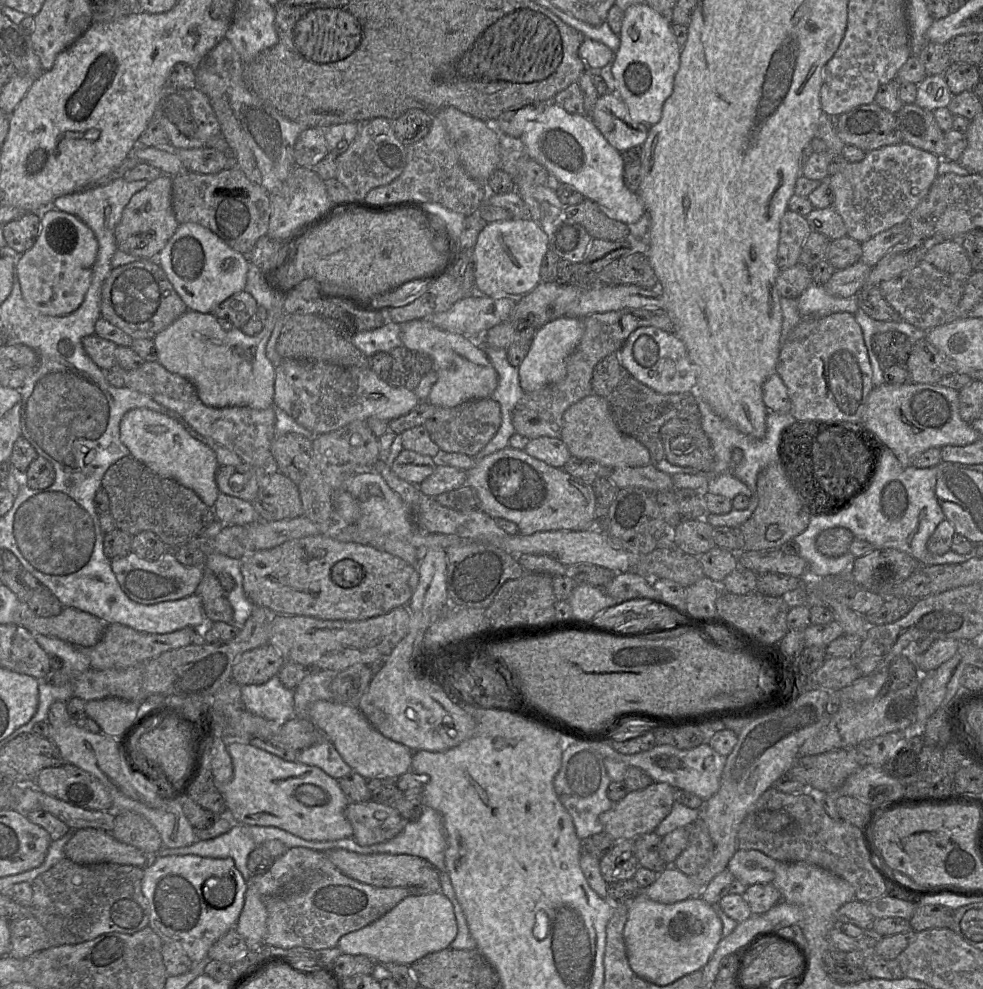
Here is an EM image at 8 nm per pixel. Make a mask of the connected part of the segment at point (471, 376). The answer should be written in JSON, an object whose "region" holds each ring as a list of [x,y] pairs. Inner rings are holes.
{"region":[[[415,319],[401,325],[401,340],[402,346],[427,353],[433,359],[438,379],[427,398],[433,406],[454,407],[468,400],[488,398],[498,386],[498,373],[477,339],[442,330],[428,319]]]}

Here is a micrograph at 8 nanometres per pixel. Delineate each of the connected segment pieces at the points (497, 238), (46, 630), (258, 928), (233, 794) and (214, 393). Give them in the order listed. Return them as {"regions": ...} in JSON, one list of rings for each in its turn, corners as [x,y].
{"regions":[[[[510,219],[486,223],[473,248],[475,287],[489,297],[522,297],[541,283],[540,268],[549,250],[549,235],[533,220]]],[[[64,607],[59,615],[53,617],[39,617],[23,608],[20,623],[33,634],[40,633],[84,647],[95,645],[107,625],[104,620],[73,607]]],[[[248,888],[236,929],[244,938],[249,951],[259,951],[267,932],[267,910],[257,888]]],[[[230,741],[227,751],[232,759],[234,774],[231,781],[220,787],[219,791],[234,824],[277,827],[310,841],[330,841],[352,837],[352,826],[344,814],[349,801],[341,790],[338,780],[316,766],[284,761],[252,746],[248,741]]],[[[187,310],[168,327],[153,338],[157,361],[169,372],[189,380],[196,388],[199,399],[207,406],[250,407],[266,409],[274,405],[274,382],[276,367],[266,355],[266,345],[271,336],[269,328],[254,336],[244,334],[240,328],[226,328],[212,313]]]]}

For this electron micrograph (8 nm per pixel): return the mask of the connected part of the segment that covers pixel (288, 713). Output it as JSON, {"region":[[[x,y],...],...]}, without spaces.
{"region":[[[278,675],[261,685],[241,685],[244,709],[282,725],[294,718],[293,690],[285,688]]]}

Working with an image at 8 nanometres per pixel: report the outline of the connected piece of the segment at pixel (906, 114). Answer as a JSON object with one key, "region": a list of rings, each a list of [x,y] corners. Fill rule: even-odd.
{"region":[[[912,103],[904,104],[895,115],[904,143],[944,158],[945,134],[939,128],[933,111]]]}

